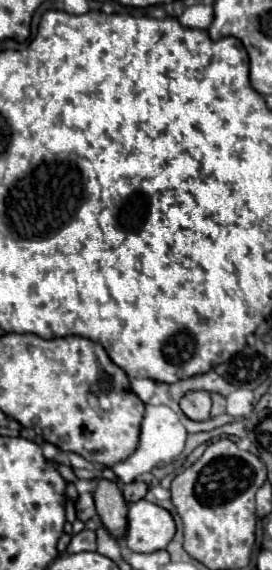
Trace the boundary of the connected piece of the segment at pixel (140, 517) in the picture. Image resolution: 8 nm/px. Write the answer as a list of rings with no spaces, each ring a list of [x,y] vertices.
[[[146,499],[128,505],[128,525],[124,533],[124,543],[130,551],[154,553],[166,549],[166,545],[174,537],[174,531],[174,519],[166,509]]]

